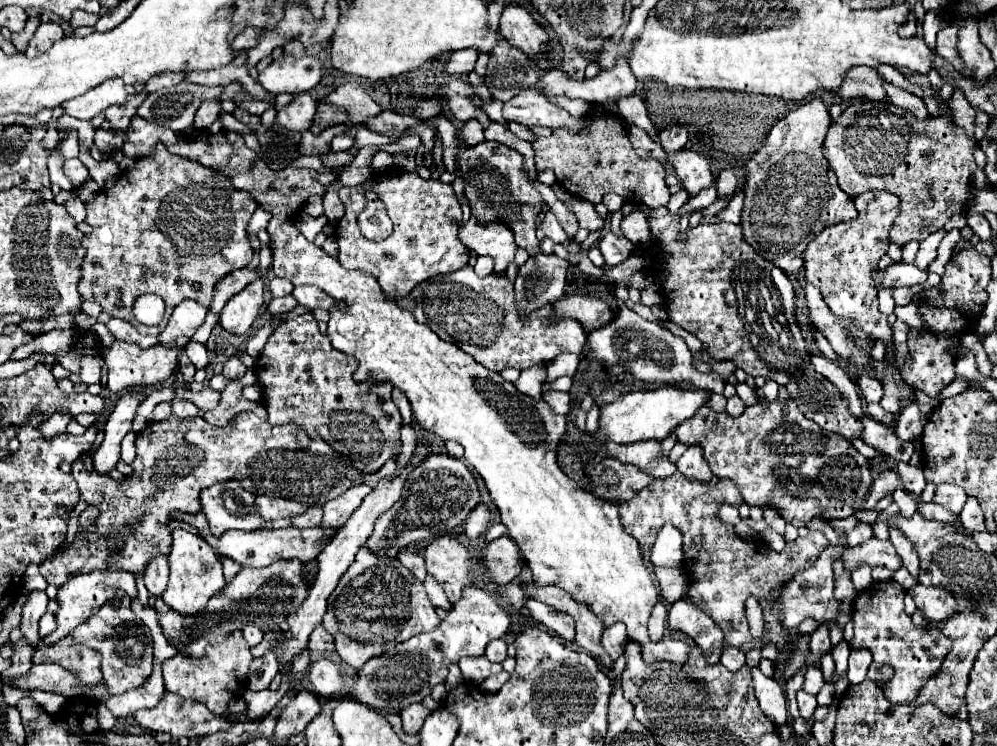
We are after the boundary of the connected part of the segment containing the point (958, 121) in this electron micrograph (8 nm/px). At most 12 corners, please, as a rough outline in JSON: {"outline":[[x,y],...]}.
{"outline":[[955,89],[949,101],[955,125],[975,141],[975,109]]}

